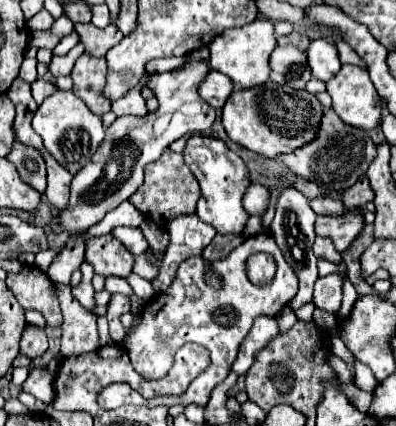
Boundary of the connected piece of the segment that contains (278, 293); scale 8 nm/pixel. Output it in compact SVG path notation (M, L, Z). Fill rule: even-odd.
M259 233L255 237L245 239L225 259L215 261L213 269L223 277L223 283L225 283L223 289L219 289L219 291L205 285L205 281L203 281L205 263L201 261L201 257L191 257L191 259L183 261L181 267L177 269L177 275L175 275L169 291L159 293L149 301L149 305L141 313L141 323L137 325L137 329L133 329L133 333L127 335L127 349L129 349L131 363L135 365L135 371L139 371L145 379L163 377L169 371L169 367L173 365L175 351L187 341L197 343L209 351L209 357L211 357L209 367L199 377L195 377L191 381L191 385L187 387L187 391L181 395L145 399L145 397L137 395L137 391L131 389L127 383L113 383L97 395L97 403L101 409L115 409L115 407L123 405L144 405L145 407L177 405L177 403L205 405L209 401L211 389L229 375L229 367L237 355L239 343L249 333L253 319L261 313L277 315L297 293L297 277L291 271L291 267L285 263L281 249L277 247L277 243L273 241L273 237L269 233ZM259 251L271 253L277 261L275 279L267 287L255 287L253 283L249 283L249 279L245 275L245 259L251 253L259 253Z

